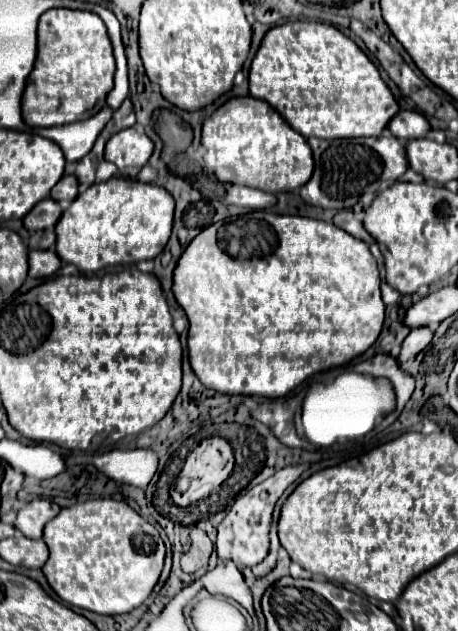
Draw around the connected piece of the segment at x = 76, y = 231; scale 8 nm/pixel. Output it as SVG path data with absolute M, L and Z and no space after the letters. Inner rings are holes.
M113 176L105 182L95 182L83 194L79 194L75 202L71 202L71 206L61 214L55 226L55 252L61 260L77 266L81 272L95 272L111 264L135 264L141 260L151 260L165 248L171 236L173 210L173 196L161 186L145 184L123 176Z

